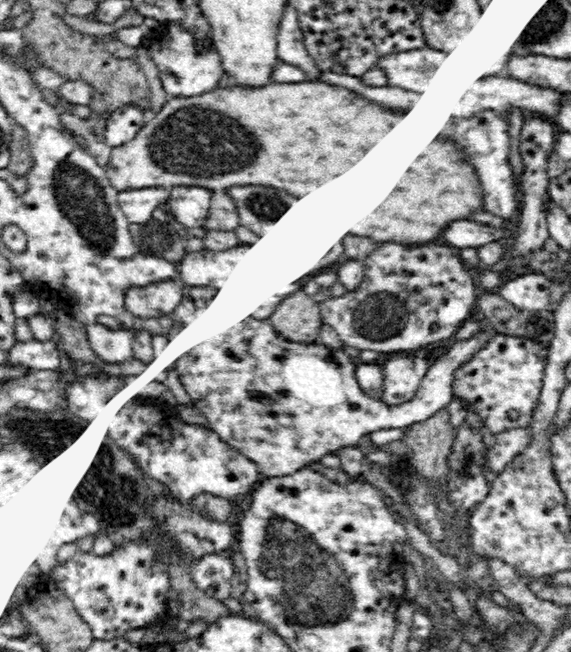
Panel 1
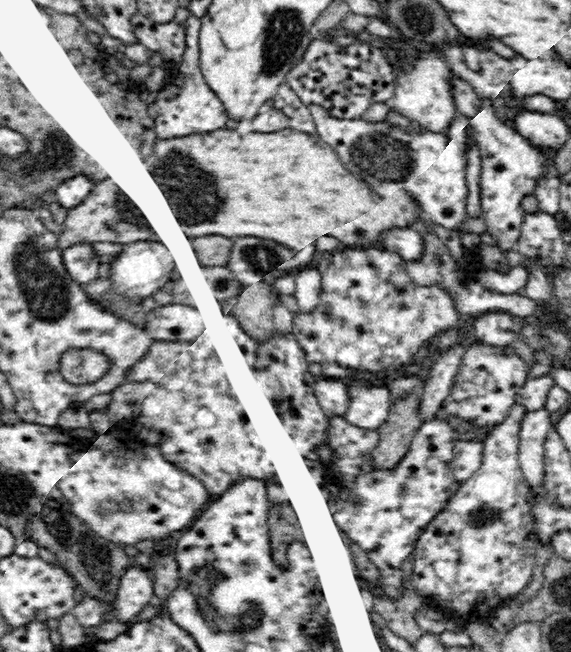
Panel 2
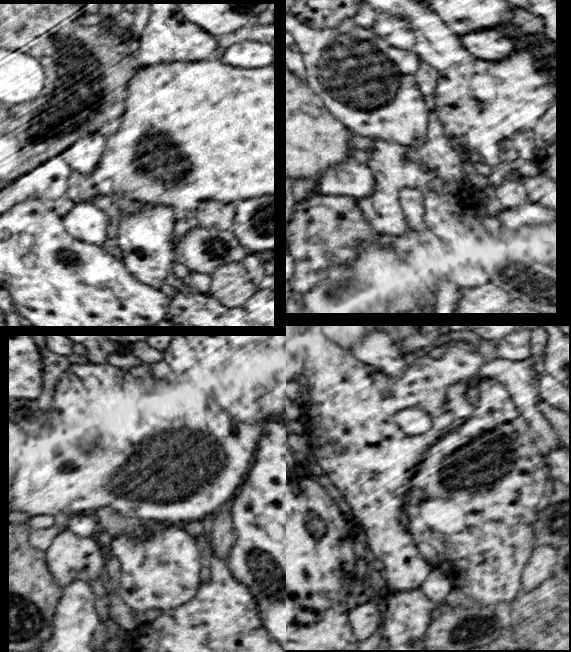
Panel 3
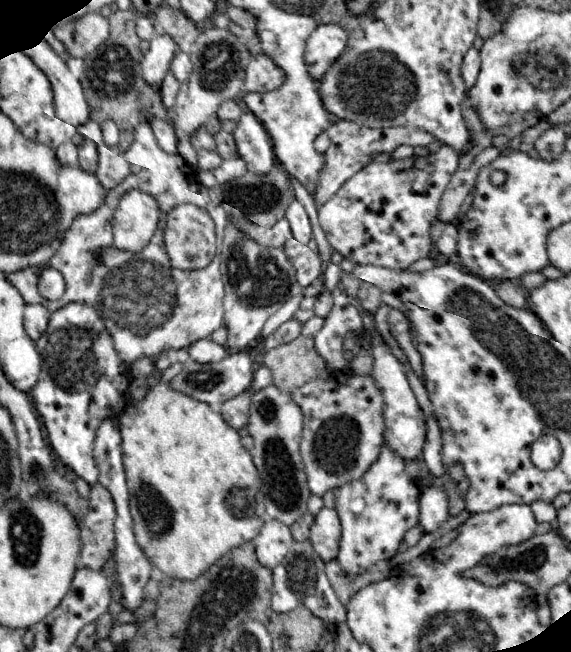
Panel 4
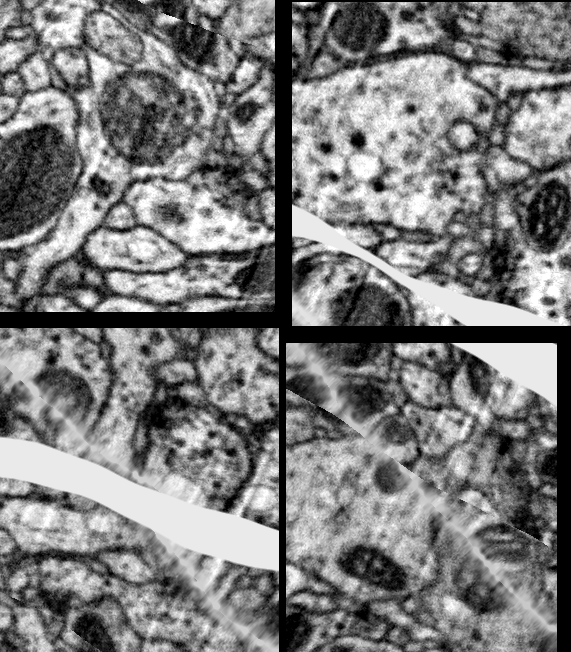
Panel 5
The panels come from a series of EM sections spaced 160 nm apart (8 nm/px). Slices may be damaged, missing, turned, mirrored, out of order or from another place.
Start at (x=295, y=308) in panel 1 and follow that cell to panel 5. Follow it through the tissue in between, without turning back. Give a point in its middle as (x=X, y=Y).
(x=251, y=14)

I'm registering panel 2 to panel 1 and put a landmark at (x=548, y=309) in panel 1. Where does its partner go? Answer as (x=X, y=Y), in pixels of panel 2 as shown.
(x=514, y=332)

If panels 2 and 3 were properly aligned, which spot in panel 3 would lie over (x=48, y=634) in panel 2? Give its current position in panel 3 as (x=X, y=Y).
(x=89, y=612)

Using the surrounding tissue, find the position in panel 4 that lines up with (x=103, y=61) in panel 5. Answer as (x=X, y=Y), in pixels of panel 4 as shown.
(x=166, y=235)

